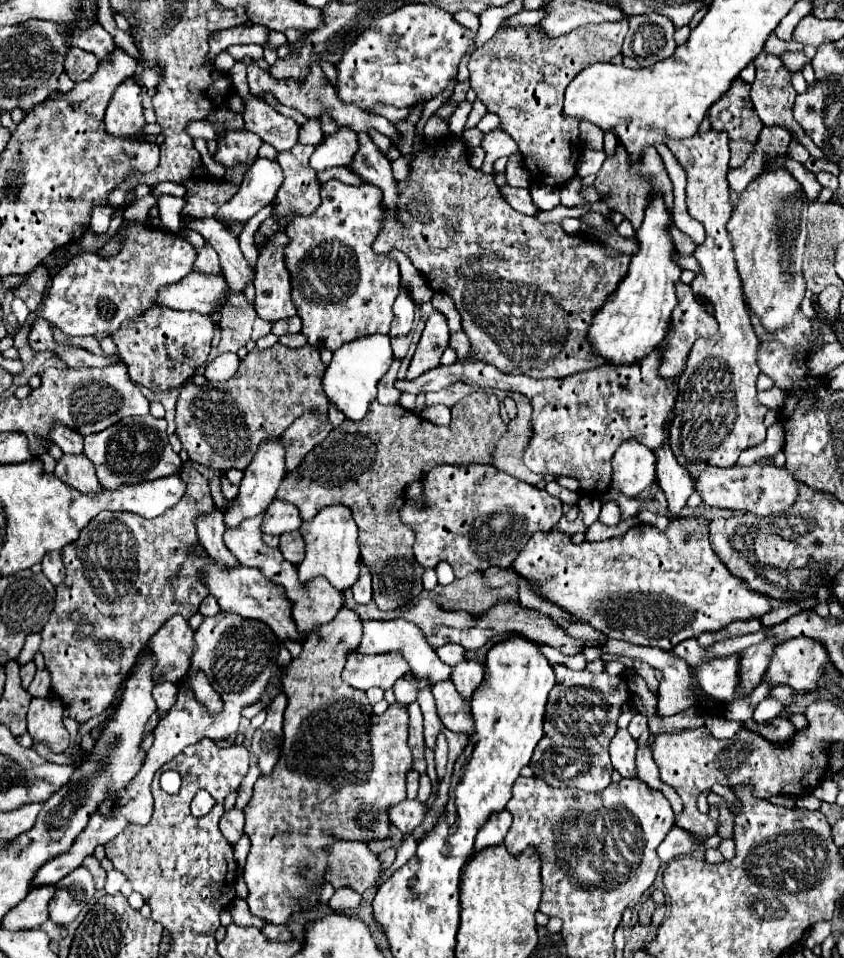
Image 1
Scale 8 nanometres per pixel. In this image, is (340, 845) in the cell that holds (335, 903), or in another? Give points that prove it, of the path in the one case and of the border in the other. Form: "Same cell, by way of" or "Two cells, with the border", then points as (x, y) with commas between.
Two cells, with the border (336, 890), (349, 886), (352, 887), (352, 890), (355, 890), (362, 894)

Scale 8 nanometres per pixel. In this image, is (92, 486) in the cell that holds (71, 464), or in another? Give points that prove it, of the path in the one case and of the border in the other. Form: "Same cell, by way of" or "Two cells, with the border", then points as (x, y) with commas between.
Same cell, by way of (81, 476)

